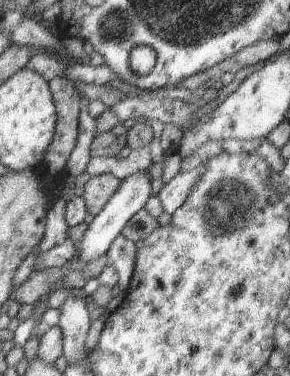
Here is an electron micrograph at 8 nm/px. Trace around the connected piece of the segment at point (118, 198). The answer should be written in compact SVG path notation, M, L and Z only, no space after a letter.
M136 172L134 175L122 180L121 186L116 190L115 195L110 198L107 205L99 213L87 229L85 237L77 242L78 261L82 265L88 265L104 257L116 238L122 234L125 225L139 212L144 209L152 194L151 176L147 172Z

